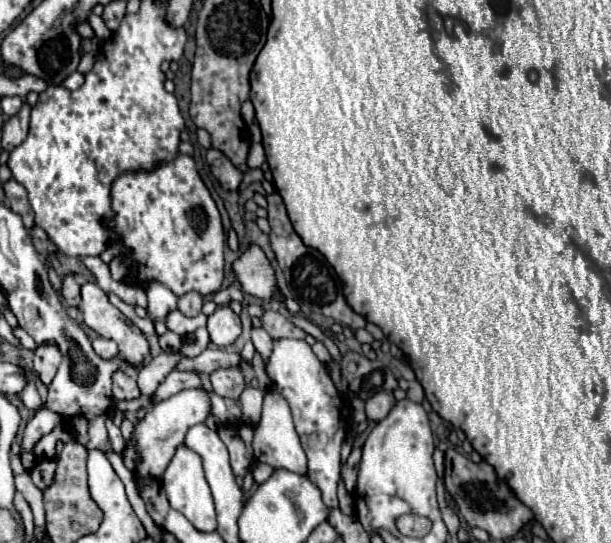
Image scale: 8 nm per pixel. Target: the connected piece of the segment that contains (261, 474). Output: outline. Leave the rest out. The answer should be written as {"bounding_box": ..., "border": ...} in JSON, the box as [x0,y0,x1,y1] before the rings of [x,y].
{"bounding_box":[252,463,274,483],"border":[[[256,463],[254,467],[252,467],[252,473],[254,473],[254,479],[256,479],[256,483],[264,483],[272,473],[274,473],[274,469],[270,467],[270,465],[264,465],[264,463]]]}

